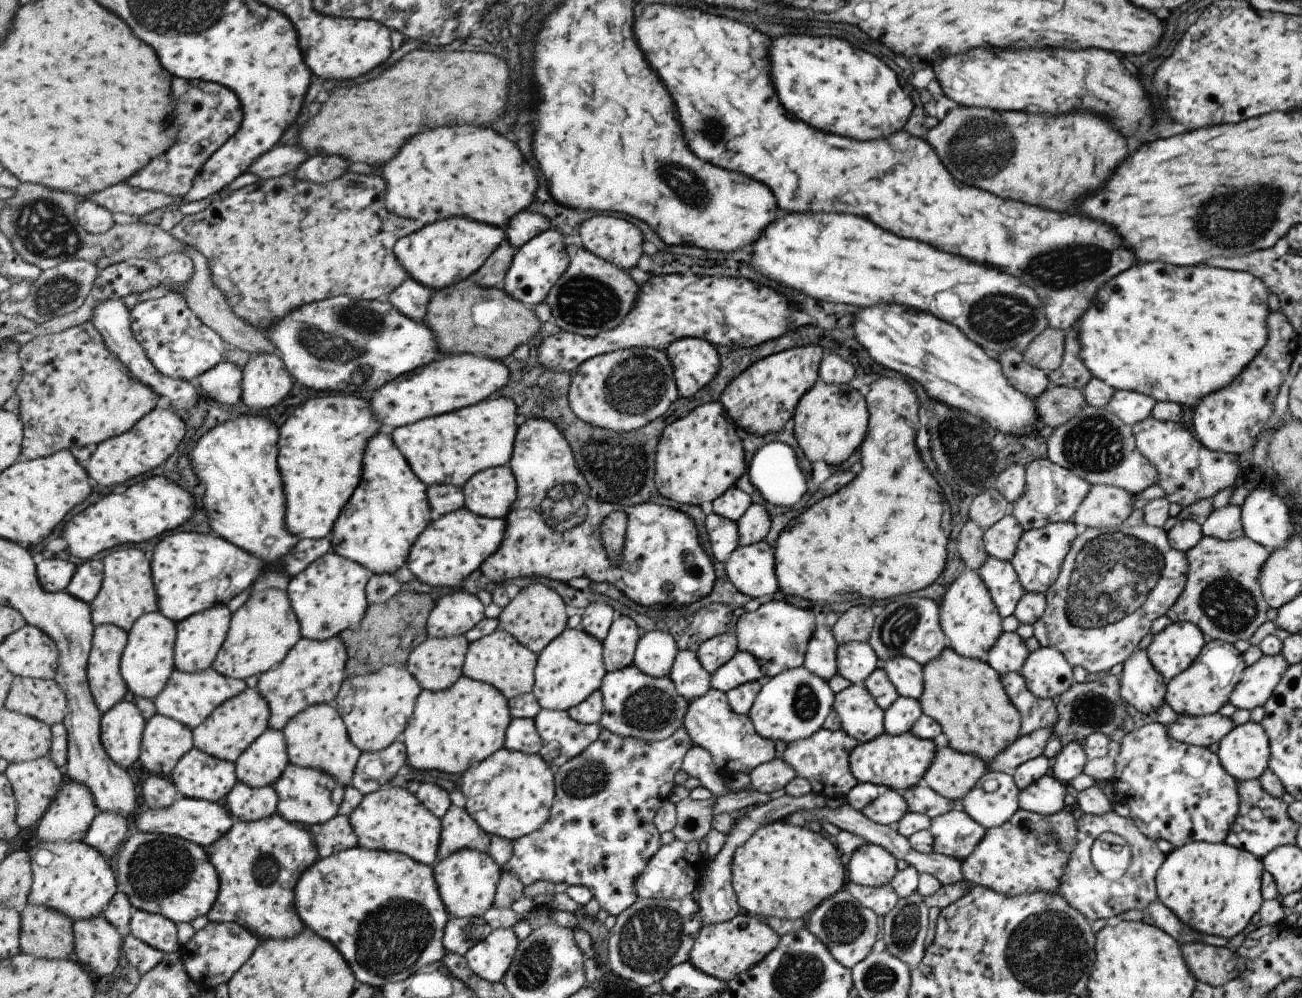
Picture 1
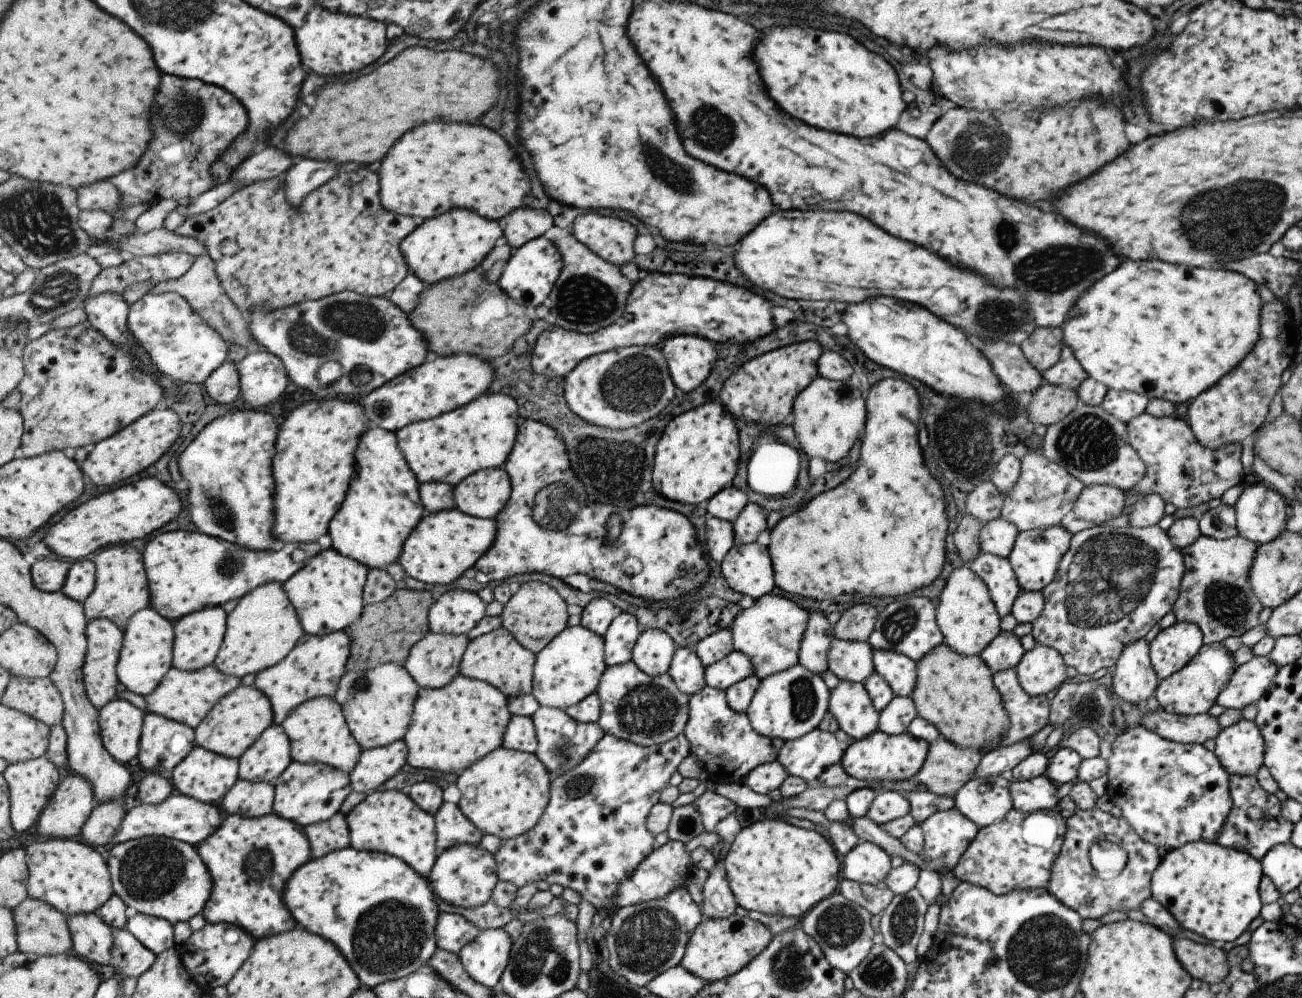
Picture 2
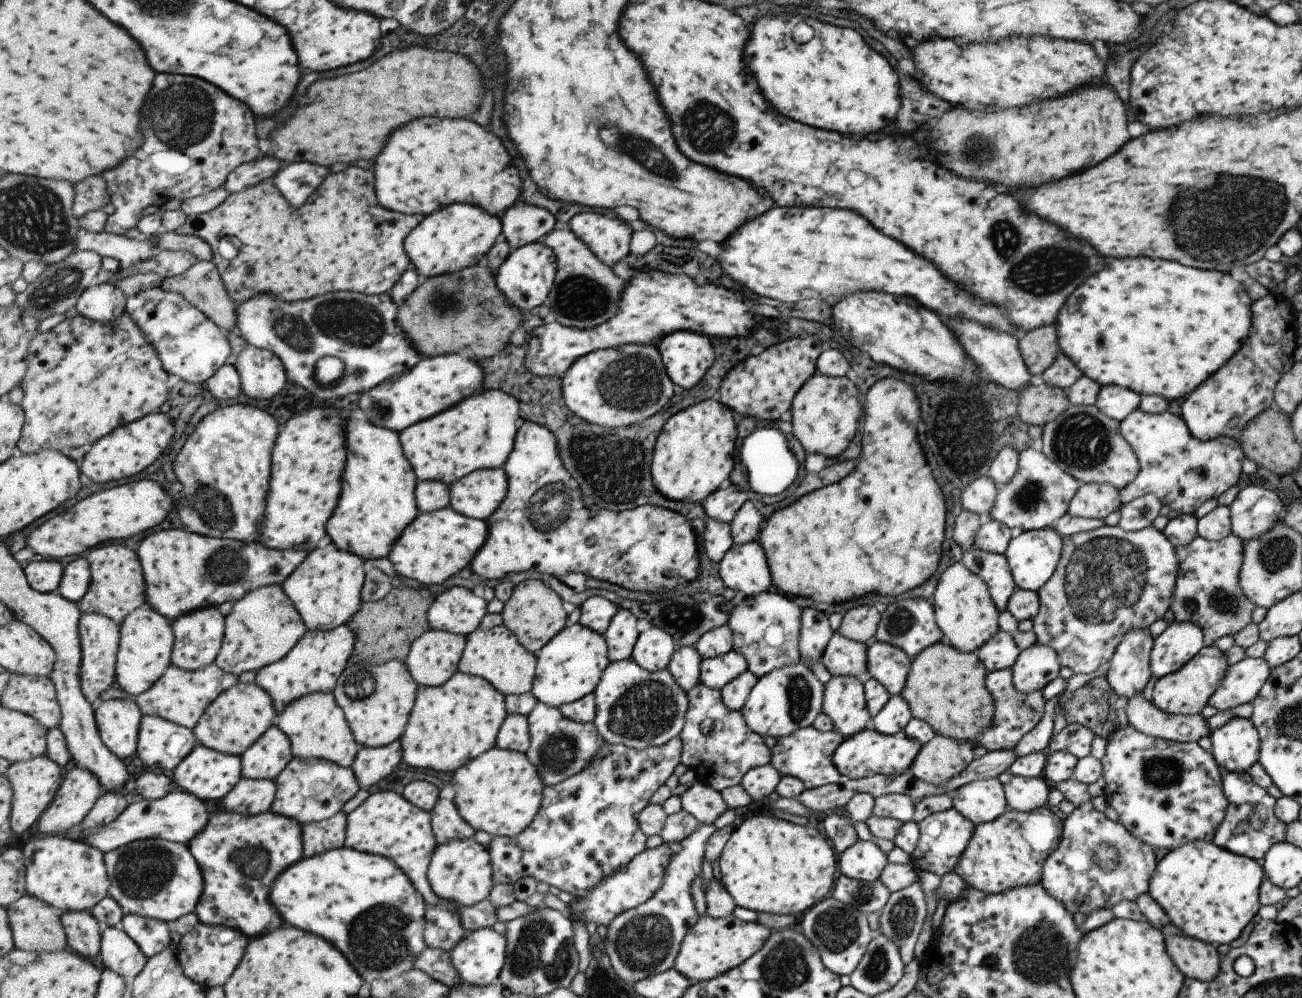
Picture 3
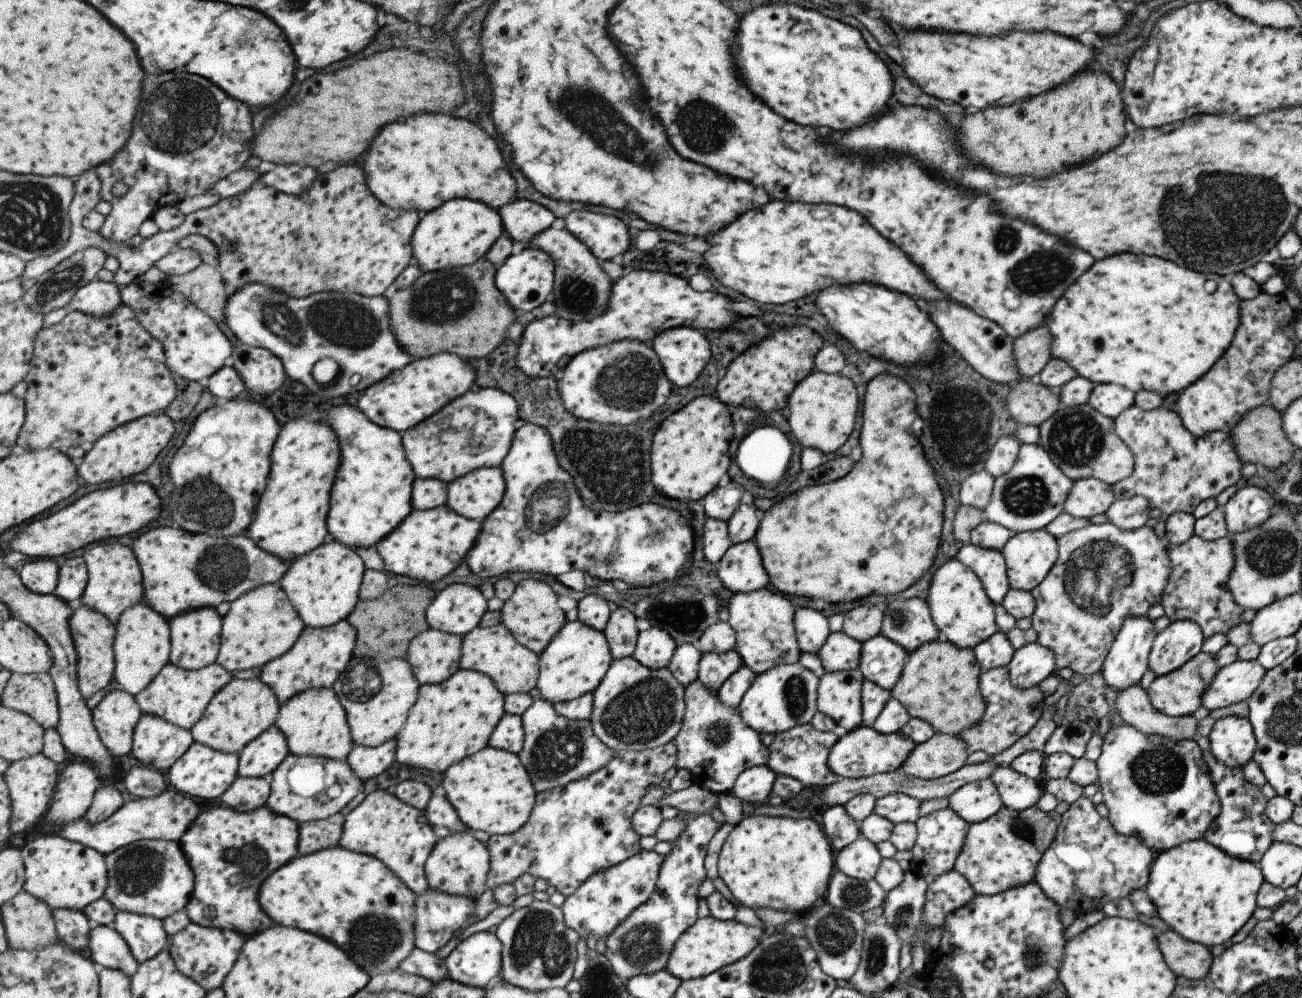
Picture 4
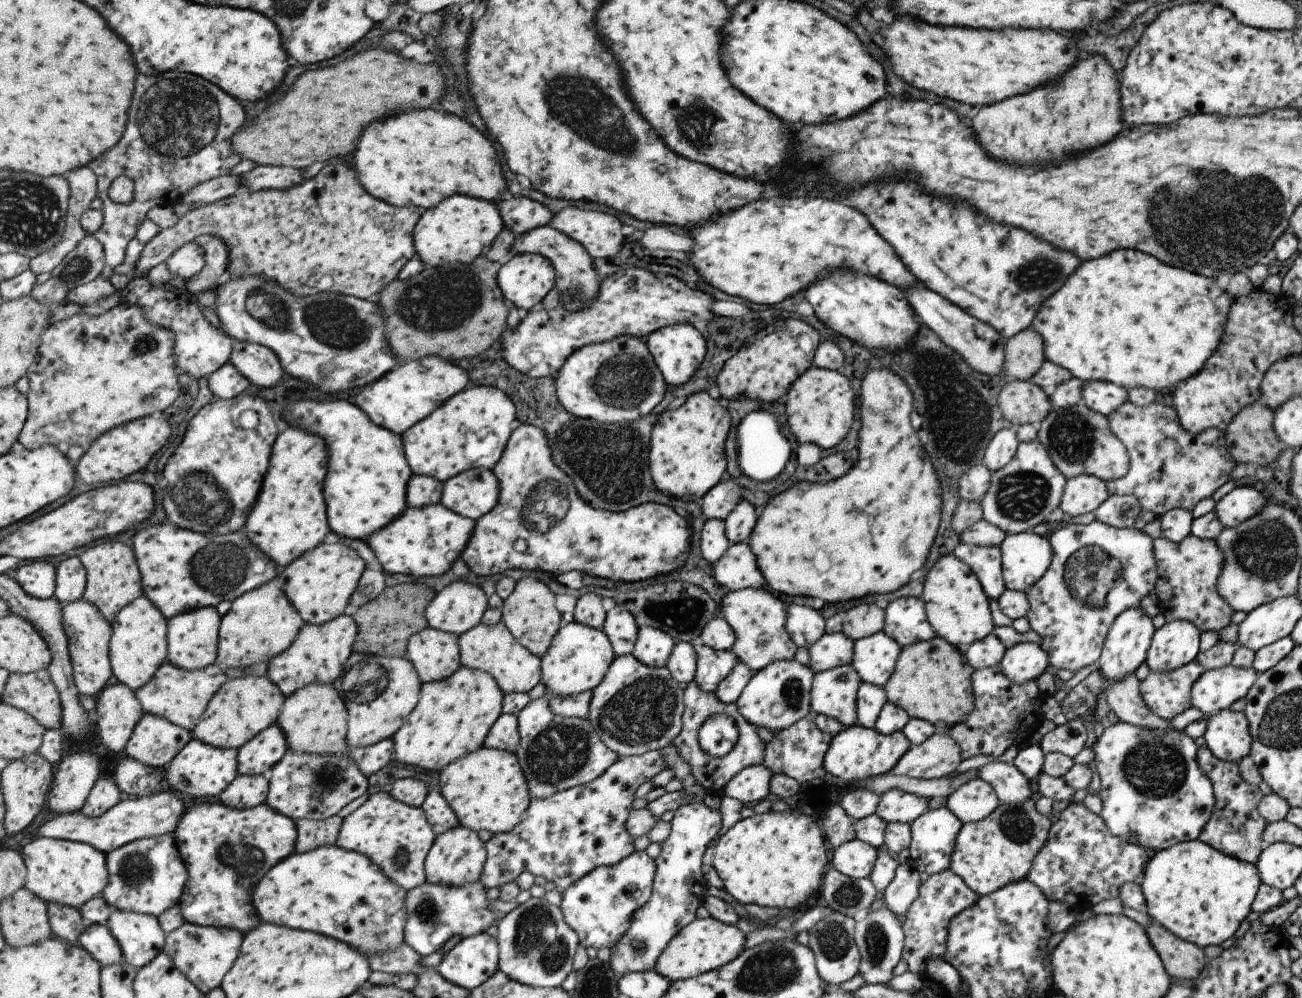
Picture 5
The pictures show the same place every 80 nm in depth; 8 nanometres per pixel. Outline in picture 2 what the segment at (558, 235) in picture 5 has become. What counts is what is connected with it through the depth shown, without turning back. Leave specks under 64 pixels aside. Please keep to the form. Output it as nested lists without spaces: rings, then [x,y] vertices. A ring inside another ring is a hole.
[[[573,232],[569,236],[553,238],[552,241],[562,251],[566,264],[546,303],[555,317],[555,324],[566,330],[586,334],[599,332],[615,324],[626,314],[627,300],[631,297],[631,290],[634,290],[634,283],[621,272],[619,266],[595,254]]]

